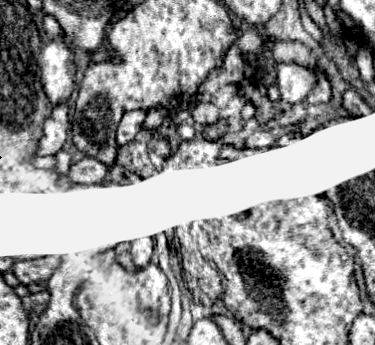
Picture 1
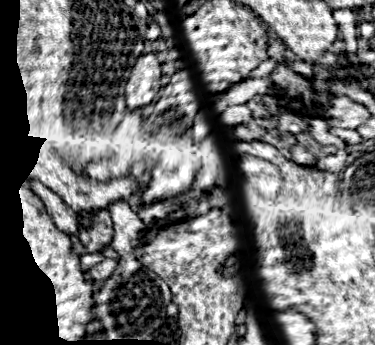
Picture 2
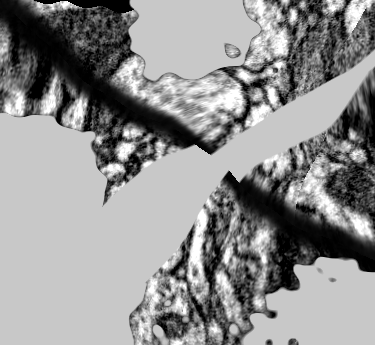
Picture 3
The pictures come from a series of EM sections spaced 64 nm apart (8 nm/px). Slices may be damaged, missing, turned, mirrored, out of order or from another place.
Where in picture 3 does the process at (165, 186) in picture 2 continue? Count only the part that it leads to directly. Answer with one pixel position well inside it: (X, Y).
(111, 171)

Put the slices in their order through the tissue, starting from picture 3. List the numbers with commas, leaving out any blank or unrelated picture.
3, 1, 2

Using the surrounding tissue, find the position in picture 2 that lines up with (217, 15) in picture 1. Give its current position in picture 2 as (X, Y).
(264, 38)

